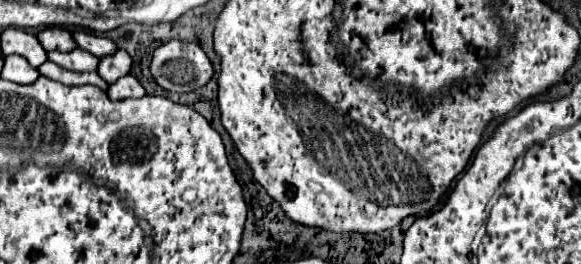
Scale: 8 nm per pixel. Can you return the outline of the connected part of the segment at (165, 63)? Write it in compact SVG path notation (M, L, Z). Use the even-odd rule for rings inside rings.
M171 40L153 54L151 74L161 88L185 94L205 86L215 70L199 44Z

